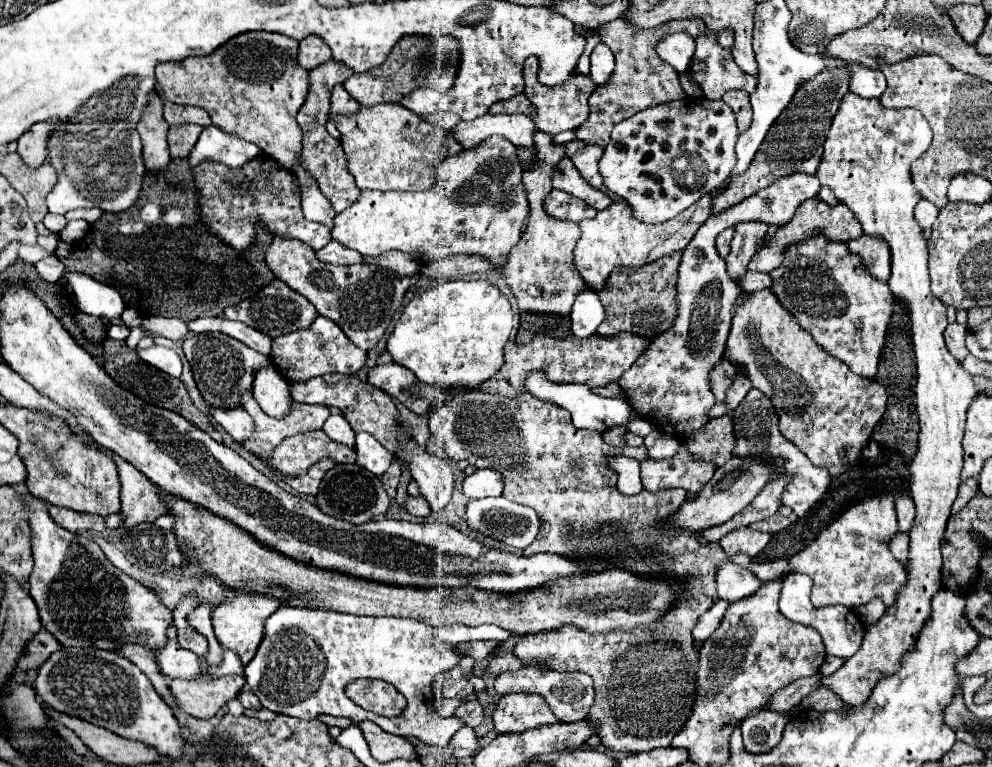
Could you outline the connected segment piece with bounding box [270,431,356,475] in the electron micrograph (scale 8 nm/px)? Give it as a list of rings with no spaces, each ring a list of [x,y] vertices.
[[[310,431],[284,439],[284,443],[276,447],[272,457],[272,467],[282,471],[284,475],[298,475],[324,457],[334,459],[336,463],[354,463],[356,451],[346,445],[334,443],[324,431]]]

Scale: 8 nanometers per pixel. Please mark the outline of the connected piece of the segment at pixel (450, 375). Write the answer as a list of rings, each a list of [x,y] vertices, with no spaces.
[[[484,279],[446,281],[434,289],[424,291],[422,295],[416,295],[404,307],[400,321],[388,339],[388,353],[396,363],[408,367],[424,383],[440,387],[474,387],[496,375],[496,369],[500,369],[504,345],[512,331],[512,319],[514,311],[510,301],[496,285]]]

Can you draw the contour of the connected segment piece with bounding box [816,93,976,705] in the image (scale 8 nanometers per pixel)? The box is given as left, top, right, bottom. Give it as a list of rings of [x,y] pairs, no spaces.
[[[846,93],[840,101],[838,113],[832,121],[828,139],[824,143],[824,155],[818,165],[816,177],[822,185],[832,187],[836,199],[860,219],[864,233],[884,239],[890,247],[892,255],[892,275],[888,279],[892,295],[902,301],[910,315],[910,333],[912,333],[912,345],[914,345],[914,357],[916,357],[916,415],[920,425],[920,439],[918,439],[918,453],[914,461],[910,463],[910,495],[916,505],[916,519],[914,525],[908,531],[910,537],[910,549],[908,549],[908,563],[906,563],[906,585],[896,595],[896,601],[886,607],[884,615],[874,623],[868,625],[864,631],[864,639],[860,649],[832,675],[824,677],[820,681],[822,687],[834,691],[846,705],[864,703],[868,699],[872,687],[876,681],[884,675],[892,675],[896,667],[900,667],[900,655],[904,651],[912,649],[912,643],[916,643],[916,633],[924,623],[928,621],[928,615],[932,611],[932,595],[942,587],[940,581],[940,569],[942,569],[942,555],[940,555],[940,541],[950,517],[950,507],[956,499],[956,491],[960,485],[960,469],[962,469],[962,435],[964,435],[964,423],[966,423],[966,411],[976,397],[976,387],[972,383],[972,375],[960,367],[960,363],[950,355],[950,351],[944,345],[944,329],[948,325],[946,321],[946,305],[940,303],[930,291],[930,277],[928,277],[928,249],[926,239],[922,239],[922,229],[916,227],[916,221],[912,219],[914,207],[920,201],[920,195],[912,183],[910,177],[910,165],[922,157],[932,143],[932,129],[924,115],[916,109],[886,109],[880,99],[864,99],[856,93]]]

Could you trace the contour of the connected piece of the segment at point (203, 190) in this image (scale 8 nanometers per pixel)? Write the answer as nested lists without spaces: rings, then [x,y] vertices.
[[[258,155],[252,161],[244,163],[242,167],[226,167],[226,165],[216,163],[216,161],[202,161],[198,167],[192,169],[192,179],[194,179],[196,191],[200,193],[200,199],[198,199],[200,221],[206,223],[206,227],[210,229],[210,233],[214,237],[218,237],[222,243],[234,247],[236,251],[246,251],[252,247],[252,243],[256,243],[256,225],[258,223],[266,225],[266,229],[276,237],[298,239],[316,251],[322,249],[324,245],[328,245],[332,239],[328,233],[328,227],[322,227],[320,223],[306,221],[302,207],[300,207],[300,191],[296,187],[298,183],[296,183],[292,171],[280,167],[268,155]]]

